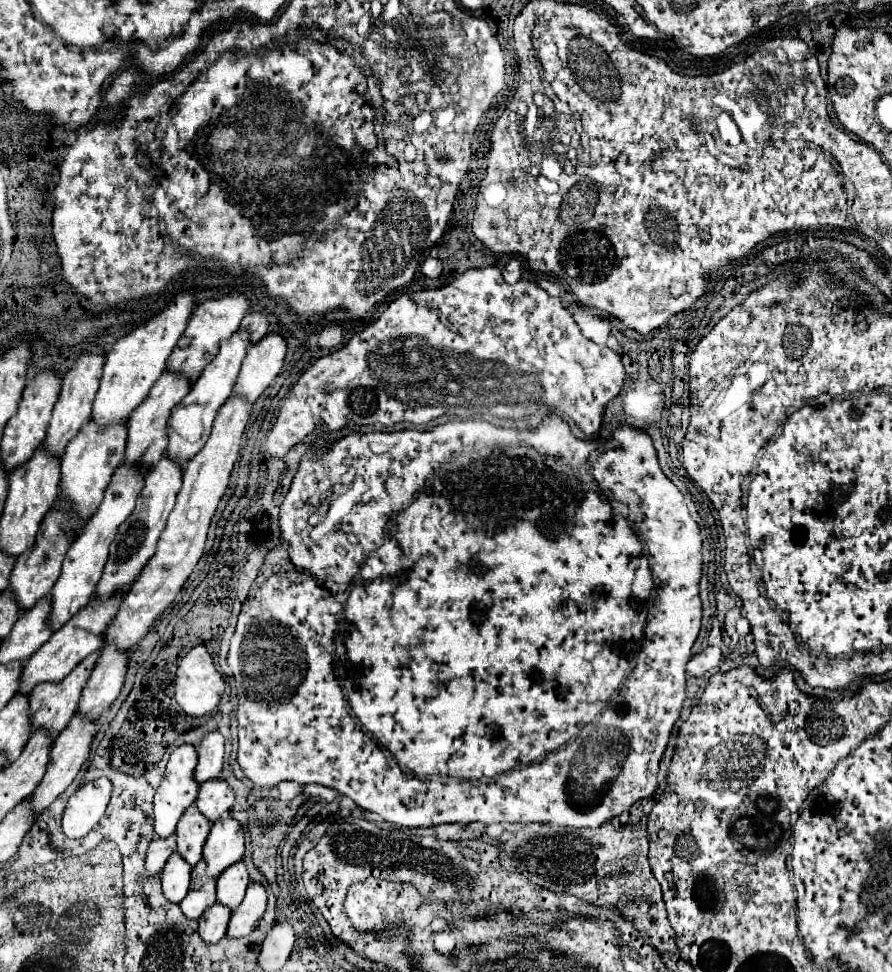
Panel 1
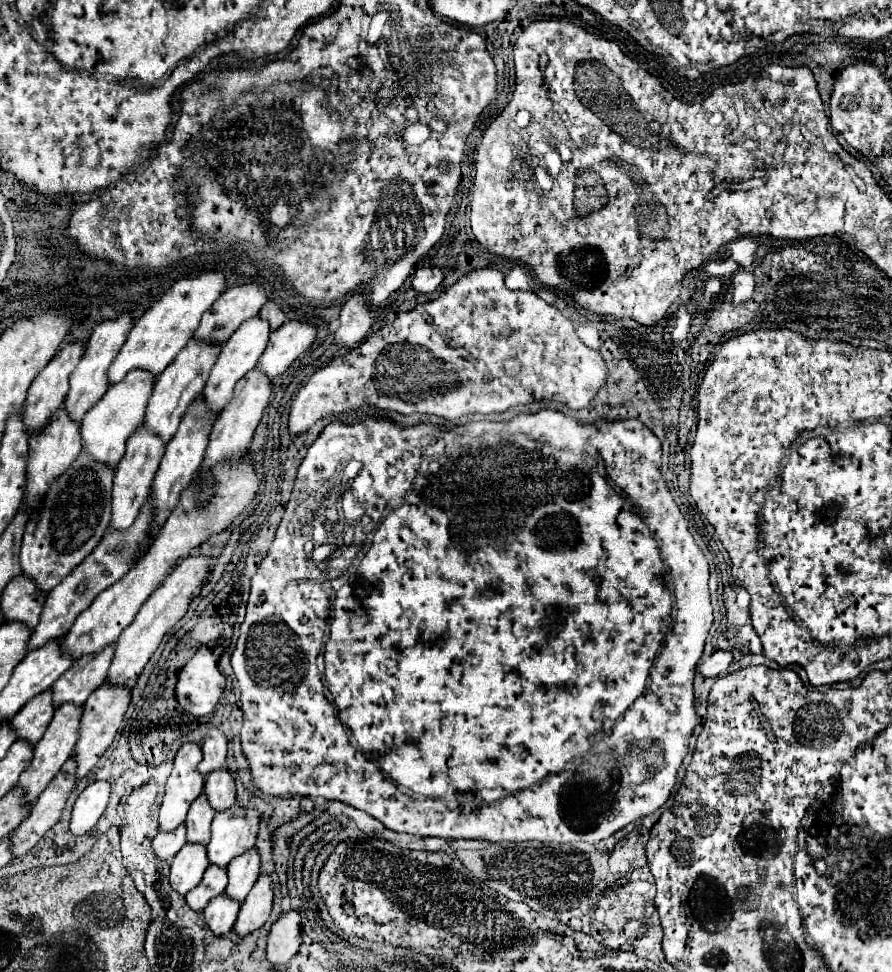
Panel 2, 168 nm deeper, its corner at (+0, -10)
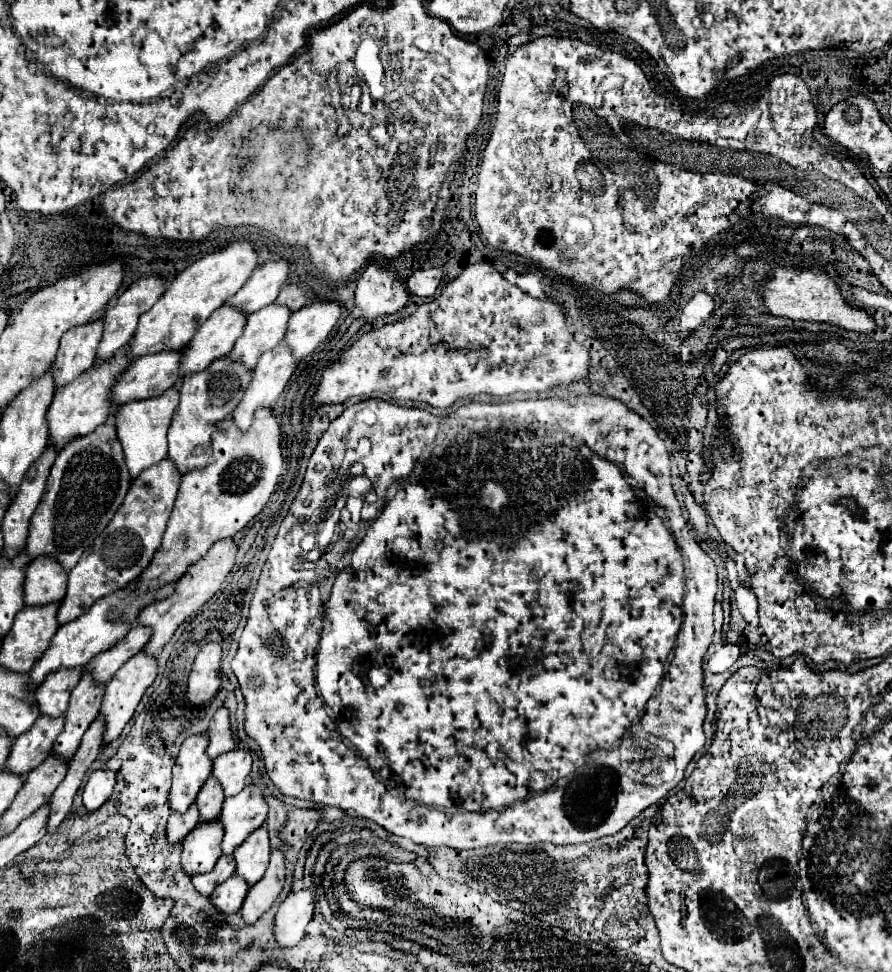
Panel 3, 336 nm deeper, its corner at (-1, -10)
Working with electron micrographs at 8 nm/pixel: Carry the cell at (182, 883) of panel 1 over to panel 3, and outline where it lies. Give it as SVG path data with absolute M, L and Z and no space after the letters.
M220 820L200 822L182 842L182 866L184 870L194 874L210 872L220 858L220 840L224 838L224 828L220 828Z

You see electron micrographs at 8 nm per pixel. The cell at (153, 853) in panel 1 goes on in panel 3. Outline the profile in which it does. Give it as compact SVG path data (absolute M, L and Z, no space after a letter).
M192 804L192 806L188 808L188 812L184 812L184 814L172 812L172 814L170 814L170 820L168 820L168 828L166 828L166 832L168 832L168 842L170 842L170 844L176 844L176 842L184 840L184 836L186 836L188 832L192 832L198 822L200 822L200 812L198 812L196 804Z

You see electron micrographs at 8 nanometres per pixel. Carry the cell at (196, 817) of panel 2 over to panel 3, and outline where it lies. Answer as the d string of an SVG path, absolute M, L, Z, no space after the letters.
M210 776L204 782L204 786L202 786L202 790L198 792L198 798L196 798L196 804L198 804L202 820L214 820L214 818L218 818L224 798L226 796L224 796L224 790L220 788L218 780L214 776Z

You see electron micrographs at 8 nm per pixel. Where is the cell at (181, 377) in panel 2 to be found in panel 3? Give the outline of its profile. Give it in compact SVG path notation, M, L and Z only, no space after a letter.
M222 306L220 310L212 312L212 316L198 328L188 348L184 348L180 376L200 372L208 368L214 358L228 354L240 332L244 332L244 320L248 320L248 314L236 308Z

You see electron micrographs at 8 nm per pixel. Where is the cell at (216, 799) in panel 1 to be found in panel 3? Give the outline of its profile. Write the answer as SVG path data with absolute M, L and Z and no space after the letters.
M234 748L220 754L214 760L212 776L216 776L224 788L226 796L238 794L246 784L252 770L252 756L246 748Z

